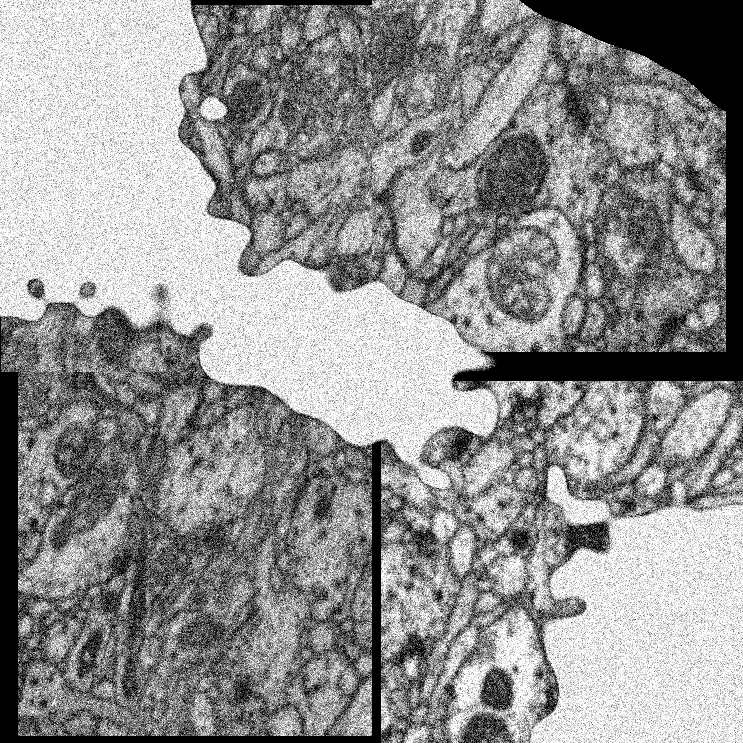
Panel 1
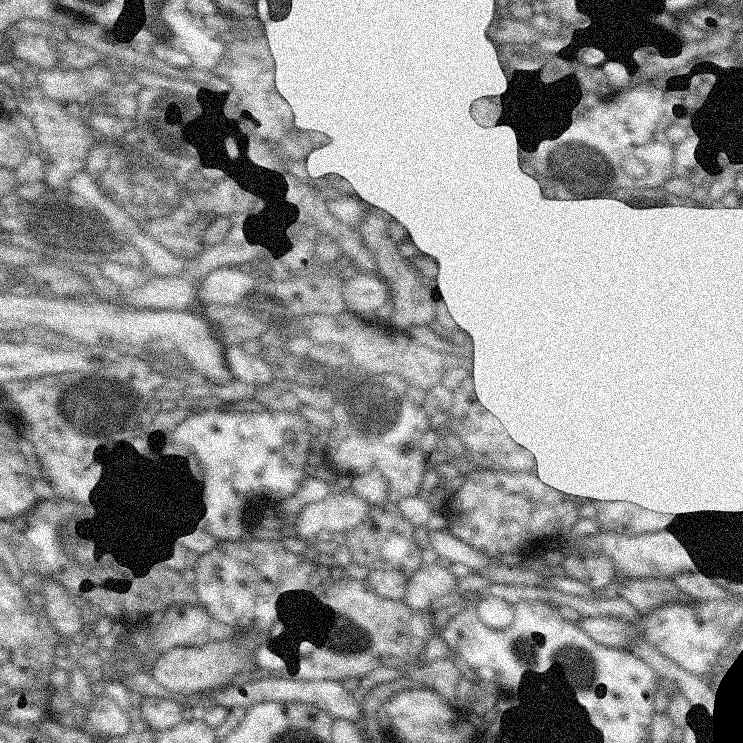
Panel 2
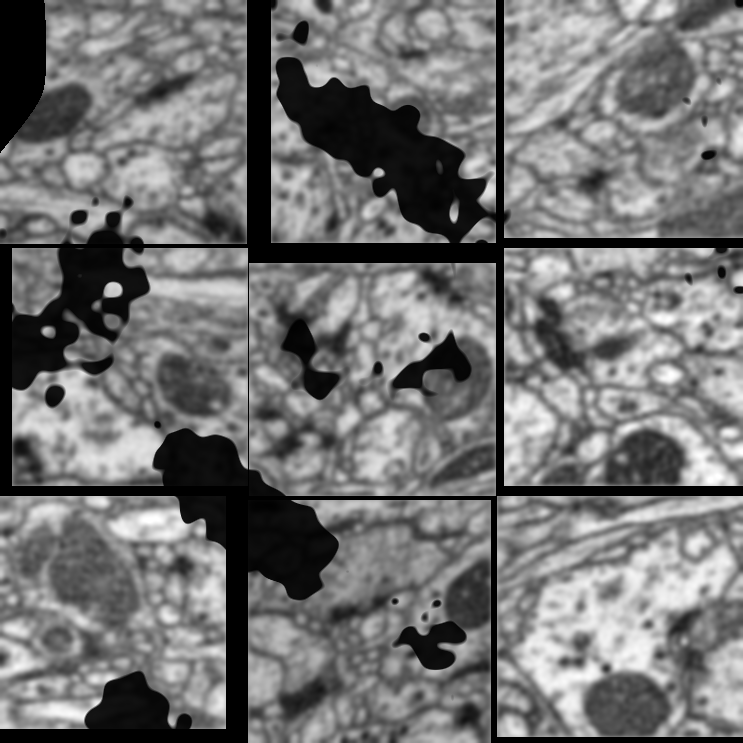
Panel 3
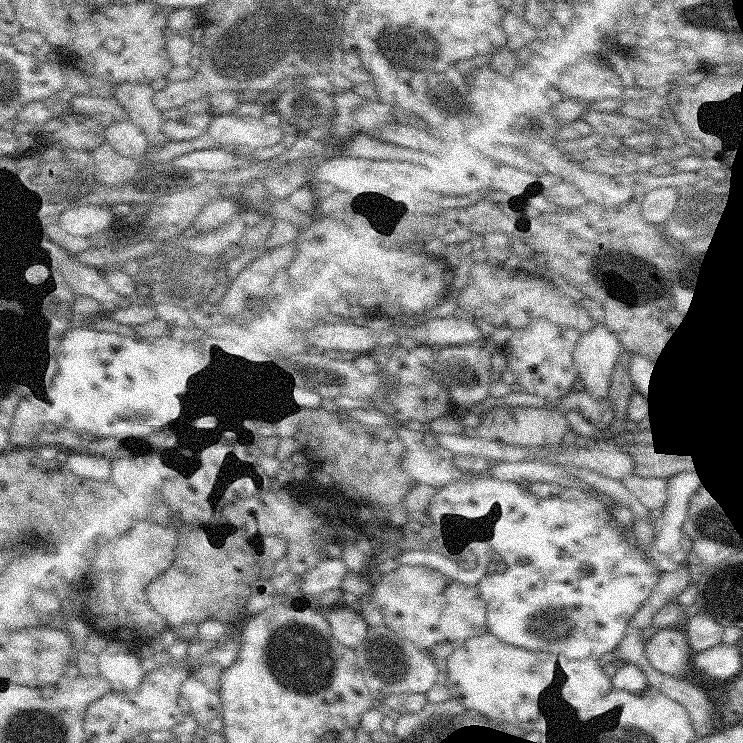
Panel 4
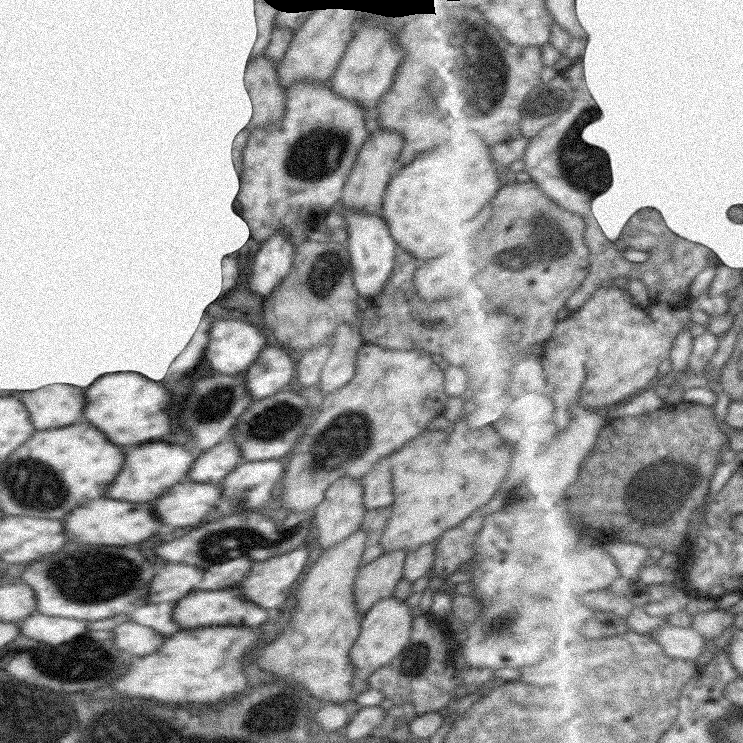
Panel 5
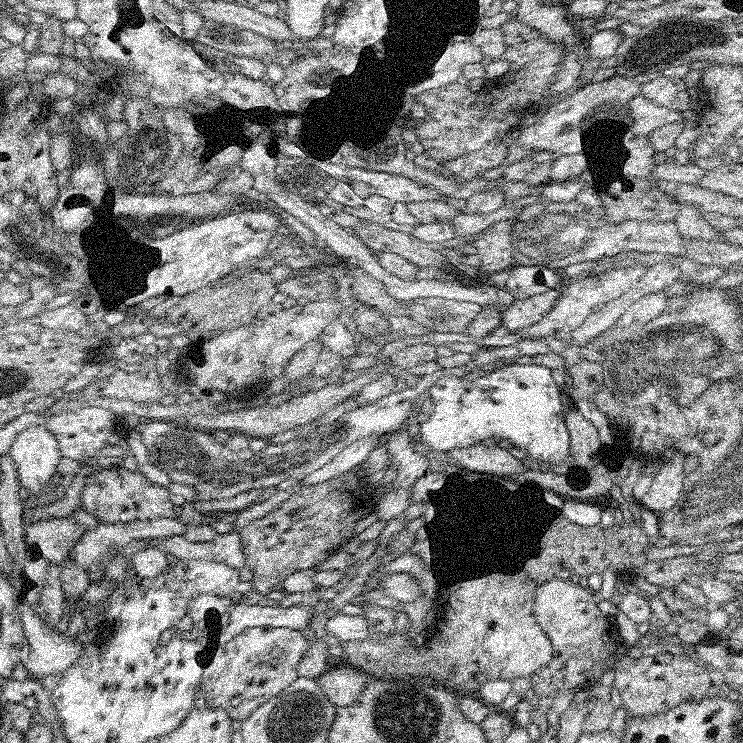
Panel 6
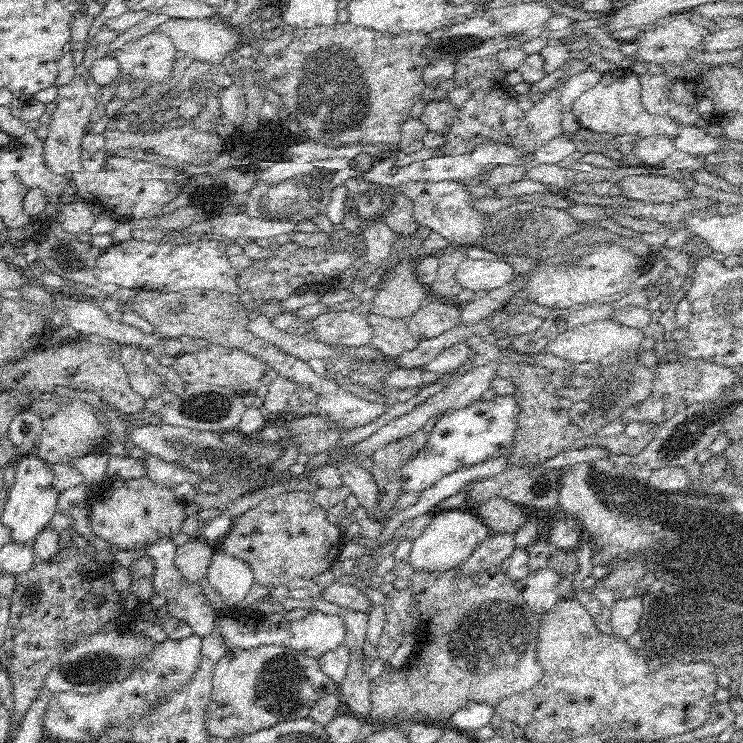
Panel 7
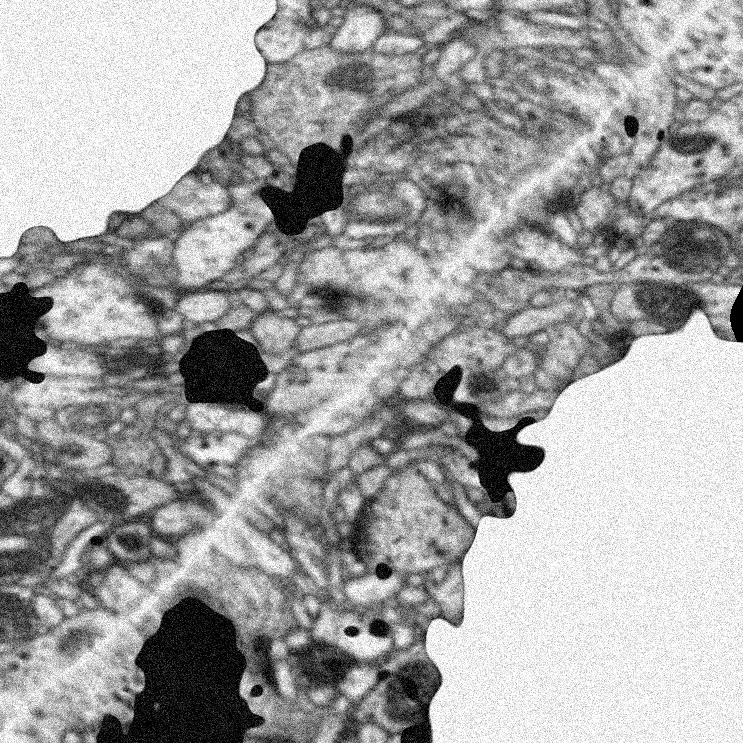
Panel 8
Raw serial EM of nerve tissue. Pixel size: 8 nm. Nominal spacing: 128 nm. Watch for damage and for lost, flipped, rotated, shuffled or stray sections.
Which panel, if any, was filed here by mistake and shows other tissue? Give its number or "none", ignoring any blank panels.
5

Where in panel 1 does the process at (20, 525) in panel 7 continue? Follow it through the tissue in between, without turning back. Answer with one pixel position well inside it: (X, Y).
(284, 727)

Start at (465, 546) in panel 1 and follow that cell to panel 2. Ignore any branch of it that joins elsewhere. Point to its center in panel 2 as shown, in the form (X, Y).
(445, 545)

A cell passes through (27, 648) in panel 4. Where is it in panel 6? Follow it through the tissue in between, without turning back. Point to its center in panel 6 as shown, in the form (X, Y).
(581, 642)

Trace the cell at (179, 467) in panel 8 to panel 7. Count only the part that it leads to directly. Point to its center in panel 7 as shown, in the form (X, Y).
(448, 485)

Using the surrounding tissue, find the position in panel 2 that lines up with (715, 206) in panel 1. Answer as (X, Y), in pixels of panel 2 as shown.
(9, 592)

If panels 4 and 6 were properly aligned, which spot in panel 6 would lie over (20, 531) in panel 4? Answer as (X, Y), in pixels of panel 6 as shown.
(646, 573)

